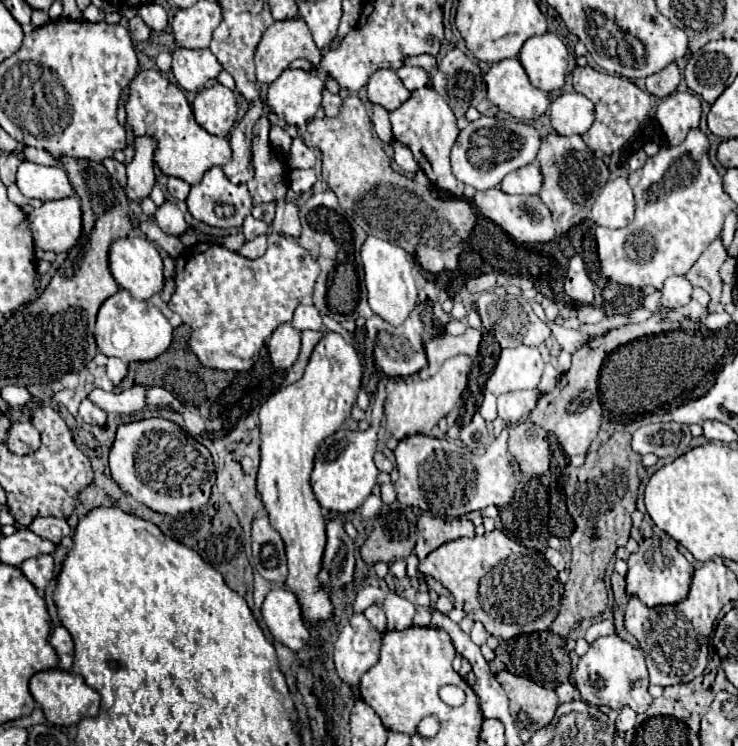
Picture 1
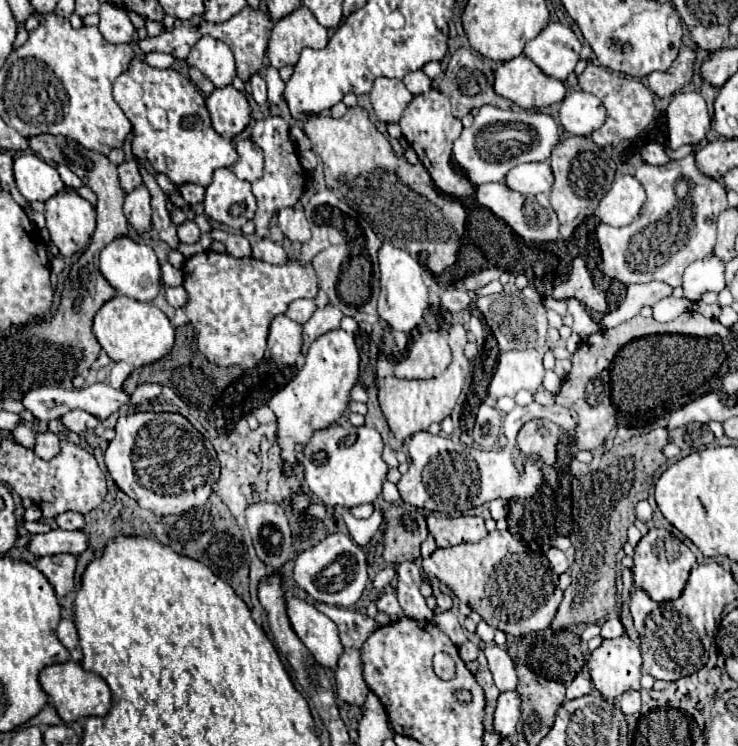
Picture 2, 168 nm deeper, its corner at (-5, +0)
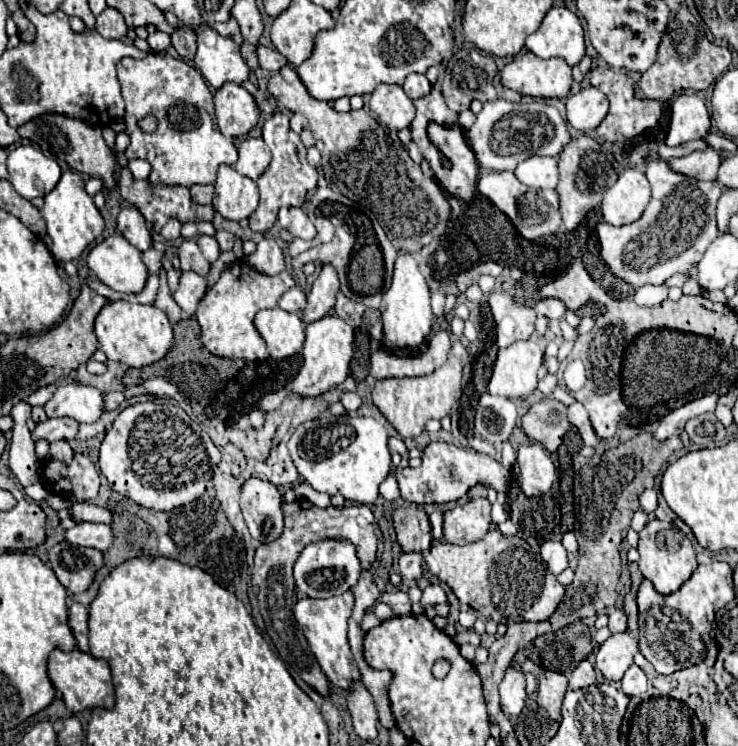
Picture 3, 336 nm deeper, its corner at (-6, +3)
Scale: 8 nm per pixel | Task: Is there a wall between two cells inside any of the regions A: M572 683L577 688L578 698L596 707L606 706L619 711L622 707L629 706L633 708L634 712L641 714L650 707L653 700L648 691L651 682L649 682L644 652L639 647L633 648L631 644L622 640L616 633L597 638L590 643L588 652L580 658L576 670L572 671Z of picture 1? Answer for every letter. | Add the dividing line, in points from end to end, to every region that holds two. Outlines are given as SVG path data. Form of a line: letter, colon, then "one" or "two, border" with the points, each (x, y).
A: one

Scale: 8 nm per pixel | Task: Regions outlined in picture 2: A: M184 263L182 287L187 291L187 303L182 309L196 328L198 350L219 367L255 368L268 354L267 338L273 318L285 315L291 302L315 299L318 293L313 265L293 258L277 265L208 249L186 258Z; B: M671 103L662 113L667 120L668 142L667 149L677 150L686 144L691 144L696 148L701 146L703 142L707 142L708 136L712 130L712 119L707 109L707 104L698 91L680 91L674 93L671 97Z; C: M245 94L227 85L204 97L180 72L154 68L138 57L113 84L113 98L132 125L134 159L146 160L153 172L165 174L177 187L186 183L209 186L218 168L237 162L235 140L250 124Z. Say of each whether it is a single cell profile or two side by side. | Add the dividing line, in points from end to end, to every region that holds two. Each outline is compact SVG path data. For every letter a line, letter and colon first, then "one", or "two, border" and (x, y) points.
A: one
B: one
C: two, border (206, 97), (204, 105), (209, 114), (210, 124), (220, 135), (234, 140)

